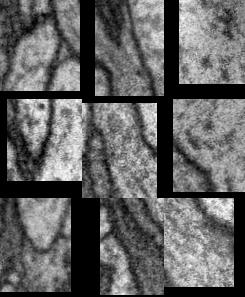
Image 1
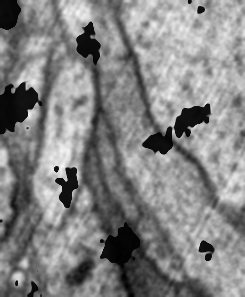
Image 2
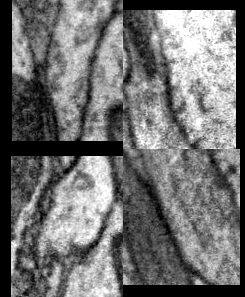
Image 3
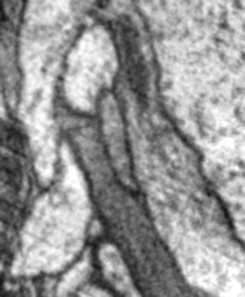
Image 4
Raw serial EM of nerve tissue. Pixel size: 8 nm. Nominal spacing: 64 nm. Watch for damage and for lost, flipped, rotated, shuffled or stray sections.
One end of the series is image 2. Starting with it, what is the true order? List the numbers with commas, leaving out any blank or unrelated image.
2, 1, 3, 4

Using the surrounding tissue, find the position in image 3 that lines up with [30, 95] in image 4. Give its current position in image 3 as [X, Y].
[62, 67]

